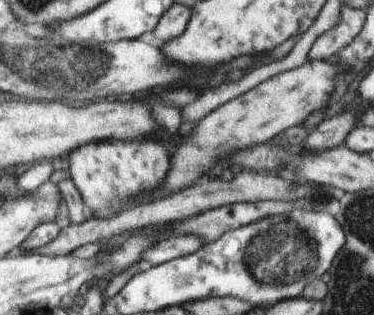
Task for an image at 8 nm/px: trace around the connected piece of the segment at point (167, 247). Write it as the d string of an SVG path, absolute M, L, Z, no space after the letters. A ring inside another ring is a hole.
M174 235L158 241L156 245L150 245L146 249L146 255L142 257L143 265L147 267L167 263L172 259L196 253L203 245L202 239L196 235Z

